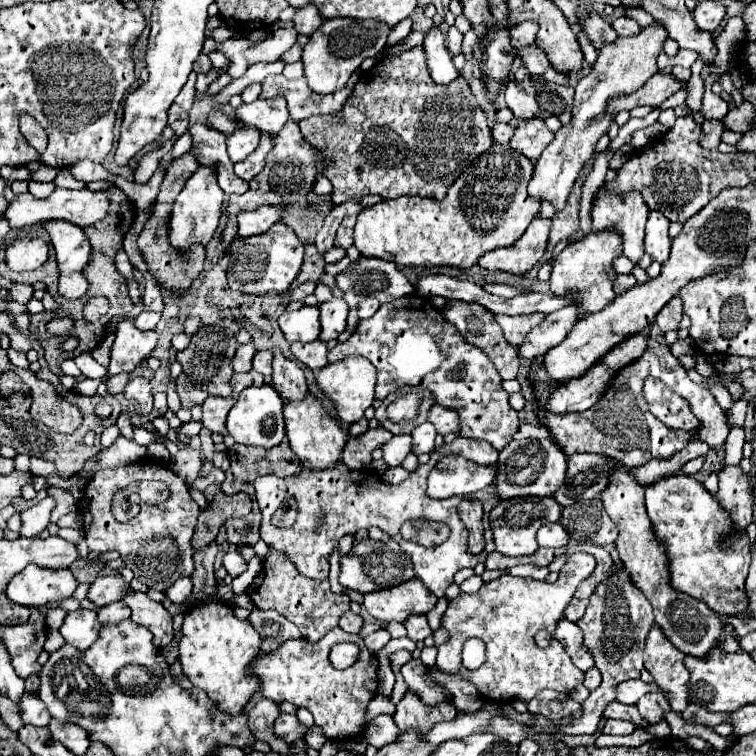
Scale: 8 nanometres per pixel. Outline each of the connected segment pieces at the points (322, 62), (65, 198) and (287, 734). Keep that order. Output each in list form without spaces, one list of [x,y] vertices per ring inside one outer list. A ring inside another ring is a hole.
[[[351,17],[325,19],[303,49],[301,61],[305,65],[305,77],[309,87],[317,93],[333,93],[335,89],[345,87],[353,71],[357,71],[367,57],[377,57],[381,53],[381,49],[387,45],[391,29],[393,27],[377,23],[375,19],[351,19]]]
[[[57,187],[45,199],[35,199],[31,193],[17,195],[9,203],[9,207],[5,211],[5,219],[9,221],[9,225],[13,229],[41,225],[43,221],[49,221],[49,219],[65,219],[65,221],[69,221],[73,225],[87,227],[87,225],[93,225],[93,223],[101,221],[107,215],[107,209],[109,209],[109,197],[107,197],[105,191],[89,191],[89,189],[77,191],[77,189],[61,189],[61,187]]]
[[[281,713],[275,721],[275,735],[279,739],[283,739],[285,743],[293,743],[297,739],[303,739],[307,733],[307,727],[301,725],[301,721],[297,719],[297,715],[287,715]]]

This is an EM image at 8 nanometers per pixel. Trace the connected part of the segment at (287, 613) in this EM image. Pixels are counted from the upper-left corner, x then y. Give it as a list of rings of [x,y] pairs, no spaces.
[[[271,551],[267,555],[267,559],[263,561],[261,573],[253,579],[251,587],[247,589],[247,595],[255,603],[255,607],[275,609],[283,617],[293,621],[307,641],[321,639],[329,629],[337,627],[341,615],[349,611],[349,597],[333,593],[329,579],[315,581],[315,579],[299,575],[293,563],[289,563],[285,555],[277,555],[277,551]]]

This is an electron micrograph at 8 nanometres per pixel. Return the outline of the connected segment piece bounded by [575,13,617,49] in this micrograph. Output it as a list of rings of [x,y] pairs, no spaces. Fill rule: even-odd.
[[[589,13],[589,17],[583,23],[579,19],[575,19],[575,25],[581,25],[581,29],[585,31],[585,35],[589,37],[589,41],[595,49],[601,49],[603,45],[609,45],[617,39],[617,33],[611,27],[611,23],[605,21],[599,13]]]

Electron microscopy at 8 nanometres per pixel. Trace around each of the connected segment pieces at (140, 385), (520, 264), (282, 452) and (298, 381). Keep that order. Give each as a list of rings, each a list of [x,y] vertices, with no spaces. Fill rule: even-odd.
[[[135,377],[125,387],[125,397],[137,403],[139,415],[147,417],[153,409],[153,395],[151,395],[151,381],[145,377]]]
[[[535,217],[523,237],[503,249],[493,249],[481,255],[479,267],[489,271],[509,271],[513,275],[525,275],[531,271],[545,253],[551,219]]]
[[[287,439],[271,449],[235,443],[227,455],[231,459],[231,467],[227,471],[227,479],[221,485],[225,495],[247,493],[253,499],[253,481],[259,475],[291,477],[299,467],[299,459],[293,455]]]
[[[279,349],[273,351],[273,387],[279,391],[283,401],[301,401],[307,391],[303,369],[281,355]]]

